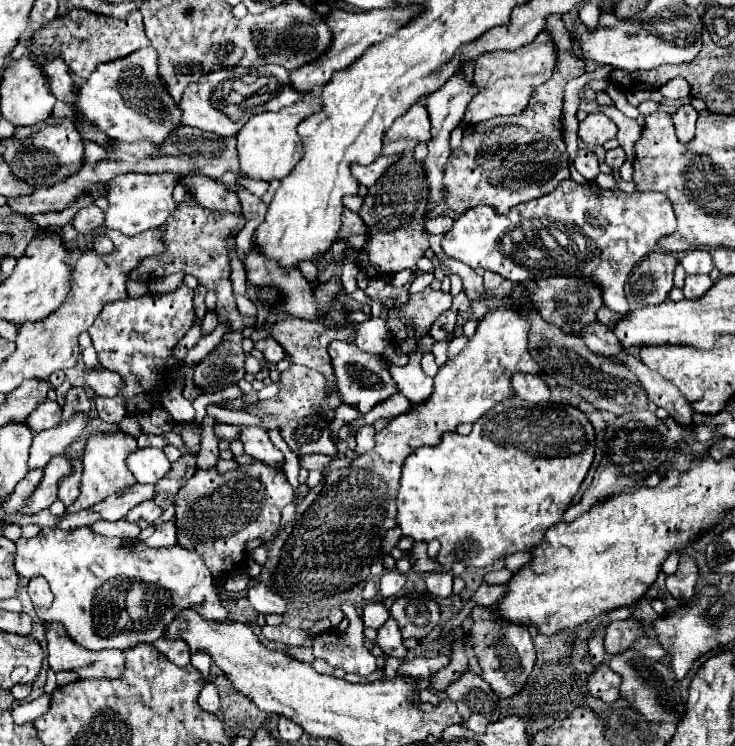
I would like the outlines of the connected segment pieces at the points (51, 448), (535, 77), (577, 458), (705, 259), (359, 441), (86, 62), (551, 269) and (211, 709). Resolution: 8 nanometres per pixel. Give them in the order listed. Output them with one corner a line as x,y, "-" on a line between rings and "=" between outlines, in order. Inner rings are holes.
76,413
68,423
34,433
28,467
30,469
44,469
46,463
54,455
64,455
64,449
84,431
86,423
88,423
88,415
=
542,31
532,43
514,51
496,51
480,57
476,61
474,85
480,89
478,95
468,103
464,125
476,125
498,115
516,115
528,105
528,97
536,85
542,85
556,65
556,47
552,43
550,31
=
514,397
508,401
502,401
500,405
496,405
494,409
490,409
486,415
482,415
474,425
472,425
472,433
470,435
458,435
458,433
444,433
440,445
436,447
418,447
406,461
402,467
402,479
400,479
400,489
398,489
398,497
396,497
396,505
398,505
398,515
396,515
396,523
402,529
404,537
412,537
414,541
424,541
430,543
434,539
440,541
440,553
438,553
438,563
444,569
450,569
452,563
464,563
464,565
472,565
472,567
490,567
494,561
504,559
506,555
514,555
518,551
530,551
534,549
544,533
562,521
564,511
570,507
572,499
578,493
578,487
582,485
590,465
592,465
592,457
594,457
594,427
590,425
590,421
584,417
582,411
574,409
574,407
562,407
560,411
556,409
542,409
542,411
524,411
522,407
524,403
=
696,249
696,251
690,251
682,257
684,261
680,261
680,265
684,263
684,271
686,275
698,275
698,273
710,273
714,267
712,267
712,257
706,249
=
366,425
366,427
362,427
358,433
356,433
356,453
358,455
362,455
362,453
366,453
366,451
370,451
372,447
374,447
374,427
370,427
370,425
=
72,9
66,15
60,15
52,19
48,25
36,29
28,45
34,57
48,57
48,59
60,57
70,67
70,71
82,79
88,79
100,63
126,57
128,53
140,47
148,47
148,39
144,35
144,23
138,9
128,13
124,19
104,17
86,9
=
566,179
550,195
520,203
508,215
496,213
490,205
478,205
468,209
460,219
454,221
454,227
444,235
442,249
448,257
458,259
472,269
488,269
500,273
514,283
528,283
548,275
590,277
594,281
600,281
606,307
618,313
628,313
628,299
624,295
624,283
628,273
654,249
658,239
670,235
674,229
676,217
672,211
672,203
668,201
668,197
664,197
664,193
624,193
600,189
596,183
578,185
576,181
-
500,227
510,227
504,239
500,239
=
206,683
206,687
202,689
200,693
200,699
198,699
200,707
208,713
216,713
220,709
220,697
218,697
218,691
214,687
214,683

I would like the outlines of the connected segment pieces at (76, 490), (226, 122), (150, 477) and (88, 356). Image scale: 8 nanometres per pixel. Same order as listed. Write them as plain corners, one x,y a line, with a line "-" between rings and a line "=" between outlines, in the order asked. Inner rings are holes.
74,457
72,473
58,483
58,497
66,507
72,505
80,495
80,477
82,477
82,461
80,461
80,457
=
192,83
184,89
184,95
178,107
182,111
182,125
190,125
200,131
218,133
222,137
236,135
238,129
250,117
250,115
242,115
238,121
232,121
224,111
220,111
210,103
210,97
204,97
200,83
=
146,447
146,449
136,449
126,461
130,473
134,473
138,483
150,483
156,485
170,469
170,461
166,459
162,449
=
93,346
84,349
81,357
85,366
89,369
96,369
101,366
100,362
98,362
97,352

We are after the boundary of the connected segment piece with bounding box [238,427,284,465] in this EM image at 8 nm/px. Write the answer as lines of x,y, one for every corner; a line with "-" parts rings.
240,427
238,439
244,445
244,453
252,455
254,459
258,459
266,465
274,465
274,463
284,461
284,455
270,443
268,433
262,431
260,427

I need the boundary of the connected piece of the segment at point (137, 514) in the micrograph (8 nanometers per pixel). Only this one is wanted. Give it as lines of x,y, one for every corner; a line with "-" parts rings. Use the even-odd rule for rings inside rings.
144,501
144,503
138,503
134,509
130,509
124,519
130,523
136,523
140,519
144,519
148,523
156,523
156,519
160,515
162,515
162,509
154,501

